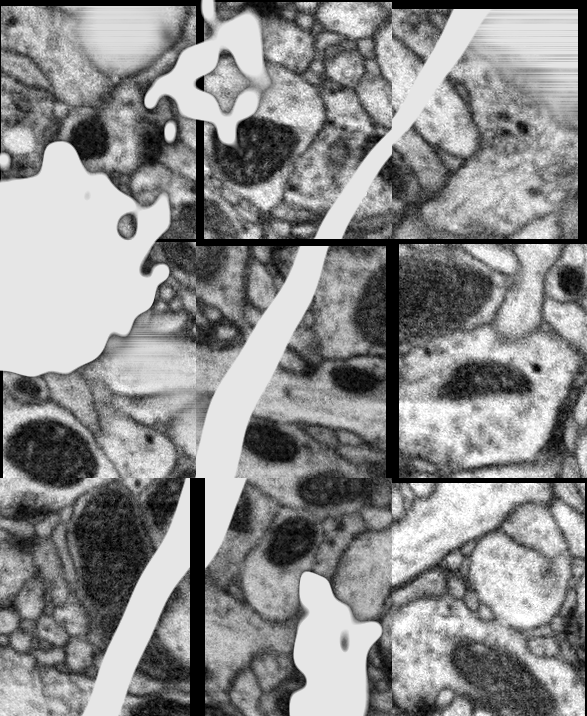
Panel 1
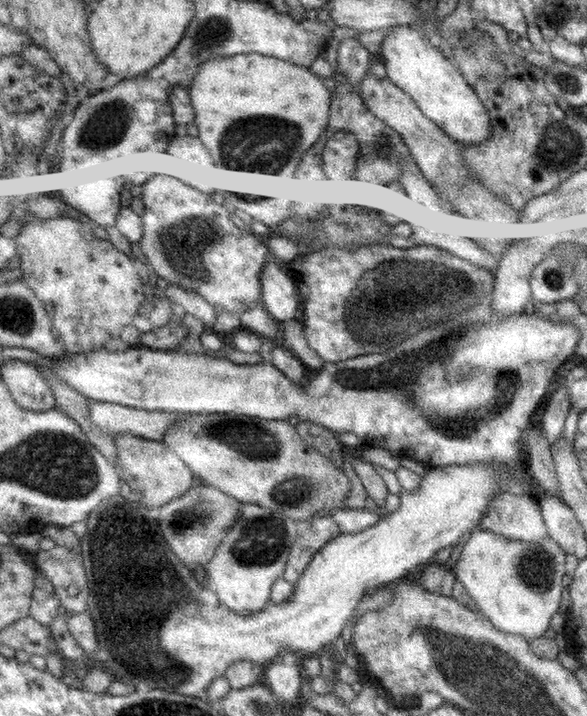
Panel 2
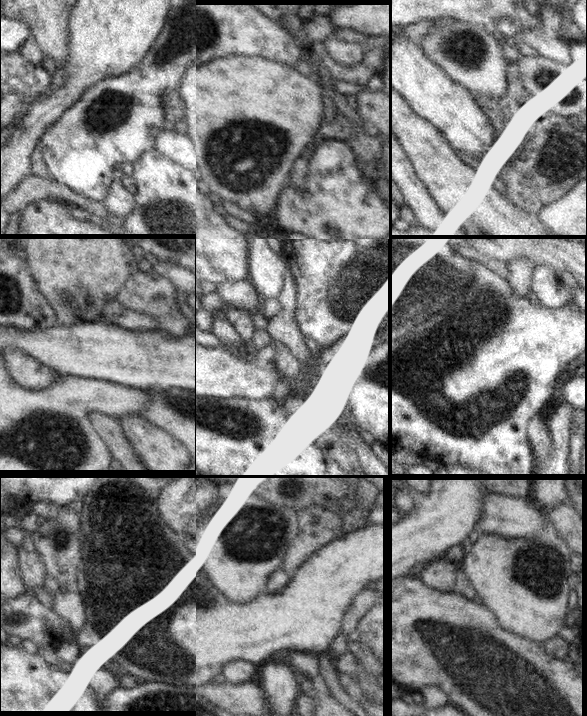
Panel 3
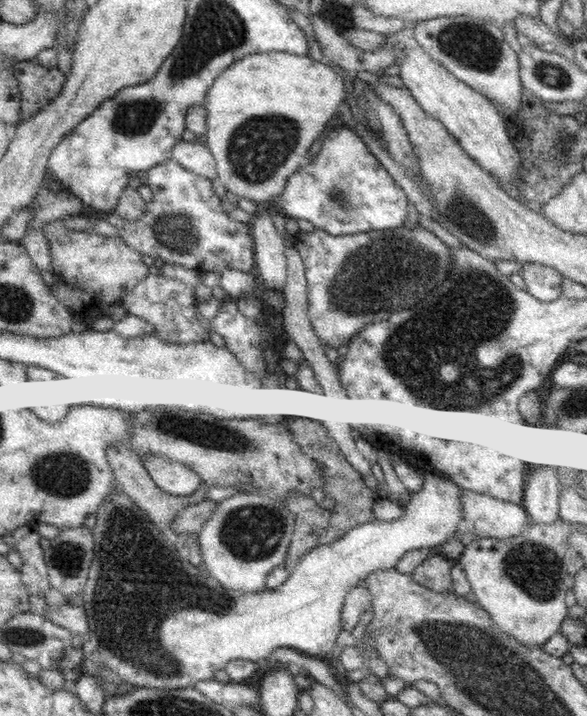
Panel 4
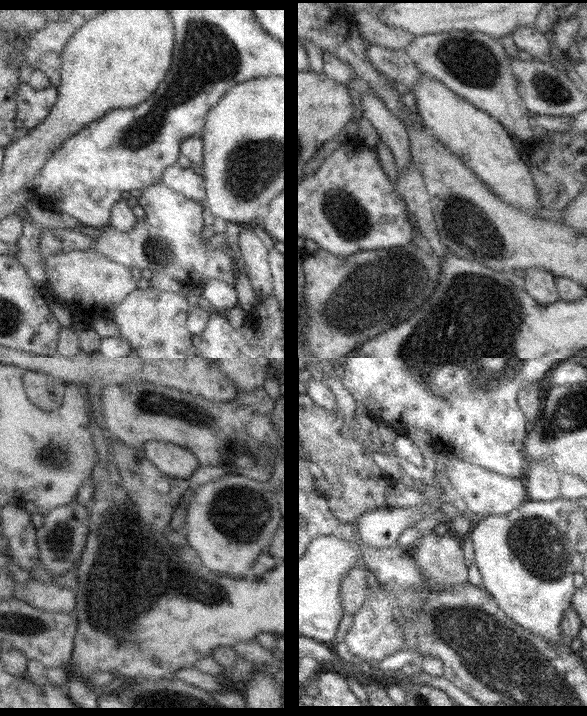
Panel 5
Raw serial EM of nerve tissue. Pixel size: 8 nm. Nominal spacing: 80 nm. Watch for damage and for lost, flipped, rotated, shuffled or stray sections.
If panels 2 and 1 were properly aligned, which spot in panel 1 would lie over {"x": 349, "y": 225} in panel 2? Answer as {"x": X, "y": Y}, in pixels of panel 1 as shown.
{"x": 366, "y": 220}

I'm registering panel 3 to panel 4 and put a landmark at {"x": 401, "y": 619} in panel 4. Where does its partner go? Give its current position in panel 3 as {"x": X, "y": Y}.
{"x": 405, "y": 621}

